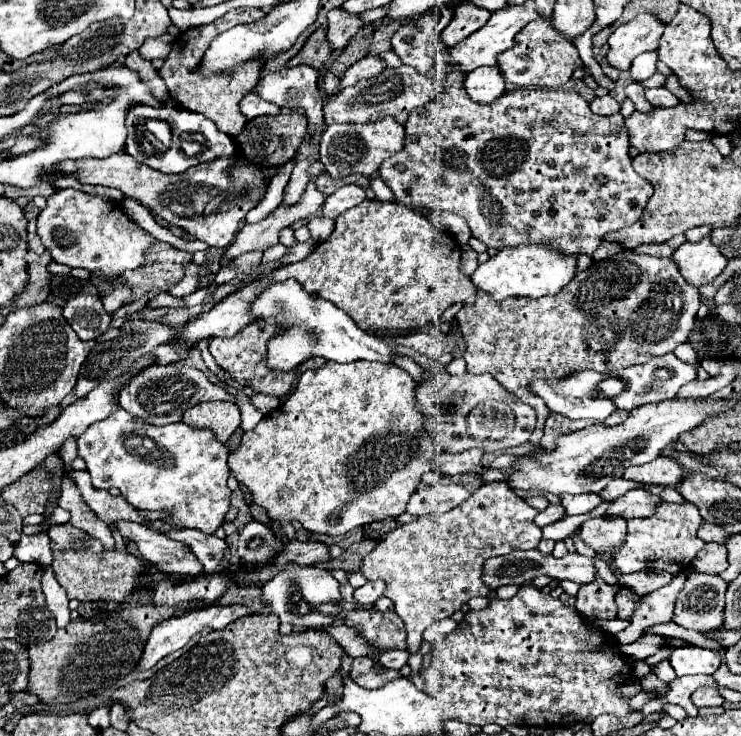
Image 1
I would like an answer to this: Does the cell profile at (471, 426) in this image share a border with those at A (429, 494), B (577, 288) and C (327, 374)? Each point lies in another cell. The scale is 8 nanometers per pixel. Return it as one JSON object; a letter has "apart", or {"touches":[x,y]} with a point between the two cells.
{"A":"apart","B":{"touches":[511,394]},"C":{"touches":[423,421]}}

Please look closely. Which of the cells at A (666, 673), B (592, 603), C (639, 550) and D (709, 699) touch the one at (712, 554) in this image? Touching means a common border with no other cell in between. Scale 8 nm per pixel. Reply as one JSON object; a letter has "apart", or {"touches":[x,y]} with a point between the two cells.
{"A":"apart","B":"apart","C":{"touches":[697,553]},"D":"apart"}

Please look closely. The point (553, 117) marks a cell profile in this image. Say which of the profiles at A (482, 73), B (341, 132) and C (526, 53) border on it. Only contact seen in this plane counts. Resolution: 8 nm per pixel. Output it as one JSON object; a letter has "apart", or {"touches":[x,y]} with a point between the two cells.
{"A":{"touches":[476,100]},"B":{"touches":[394,152]},"C":{"touches":[540,88]}}

